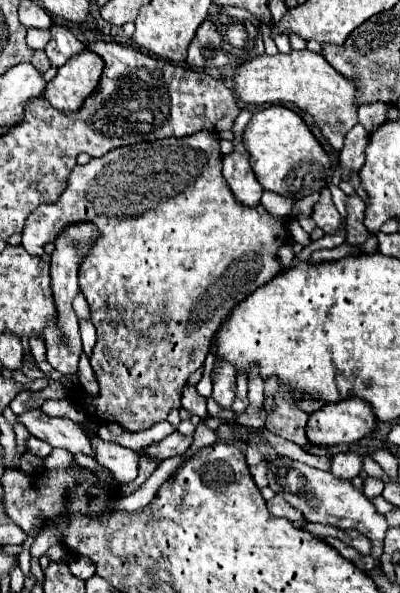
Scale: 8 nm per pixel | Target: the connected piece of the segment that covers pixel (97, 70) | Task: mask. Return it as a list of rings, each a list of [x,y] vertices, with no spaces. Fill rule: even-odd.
[[[81,51],[69,59],[45,85],[43,97],[59,111],[77,111],[95,91],[103,73],[103,59],[91,51]]]

